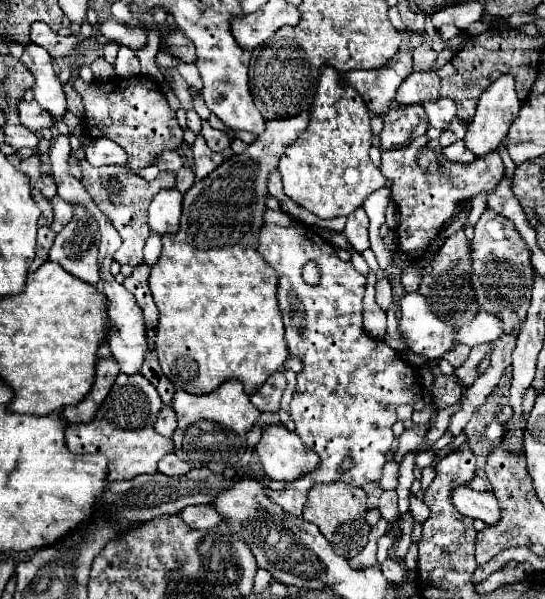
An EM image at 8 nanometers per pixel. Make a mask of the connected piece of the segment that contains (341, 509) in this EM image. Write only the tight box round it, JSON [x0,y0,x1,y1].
[302,481,370,559]

